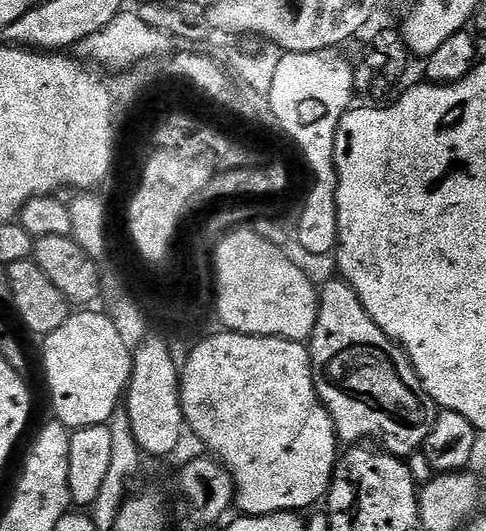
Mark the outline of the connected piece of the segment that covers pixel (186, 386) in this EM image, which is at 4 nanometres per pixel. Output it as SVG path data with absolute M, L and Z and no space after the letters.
M223 332L204 337L202 343L195 345L188 356L187 367L180 371L181 403L185 425L207 446L207 451L213 452L218 461L230 471L234 481L234 506L243 515L278 514L281 510L291 512L306 512L317 502L321 503L330 493L330 481L334 478L334 465L340 457L340 443L338 433L334 430L332 416L324 408L320 396L314 387L314 373L310 363L310 351L303 343L293 342L287 338L257 338L251 334L235 334Z

